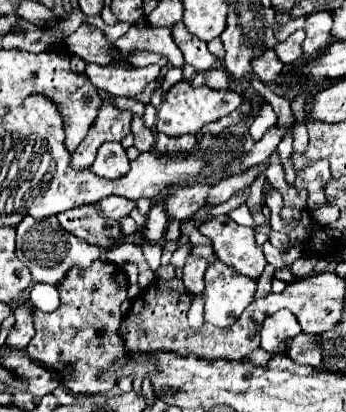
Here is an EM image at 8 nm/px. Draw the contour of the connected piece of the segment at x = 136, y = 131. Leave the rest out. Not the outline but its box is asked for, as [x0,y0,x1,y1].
[131,115,155,153]

